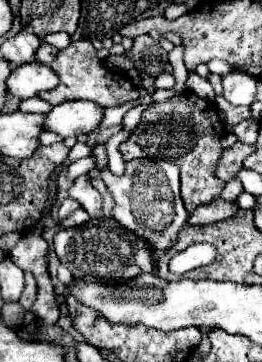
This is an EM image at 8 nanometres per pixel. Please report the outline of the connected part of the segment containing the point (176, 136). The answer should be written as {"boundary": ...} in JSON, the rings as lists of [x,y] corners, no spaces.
{"boundary":[[[178,93],[164,103],[150,105],[138,127],[134,129],[132,137],[120,145],[120,153],[124,159],[146,157],[154,161],[170,161],[180,167],[180,195],[184,201],[186,211],[194,211],[198,205],[210,203],[218,199],[222,193],[224,183],[214,179],[214,167],[218,165],[222,145],[220,139],[224,135],[224,125],[214,103],[200,99],[198,95]]]}

